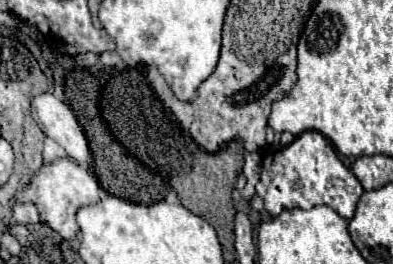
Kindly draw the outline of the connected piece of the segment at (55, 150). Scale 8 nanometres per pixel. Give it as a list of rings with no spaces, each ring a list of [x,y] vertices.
[[[46,139],[44,141],[44,161],[52,163],[52,161],[58,161],[62,157],[66,157],[66,151],[54,139]]]

